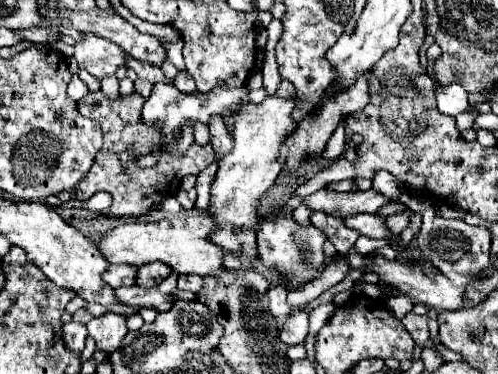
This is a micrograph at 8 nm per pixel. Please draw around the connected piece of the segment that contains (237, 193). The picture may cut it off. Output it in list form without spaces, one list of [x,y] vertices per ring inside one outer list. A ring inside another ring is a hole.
[[[267,96],[261,104],[245,102],[241,110],[233,116],[233,150],[219,160],[219,172],[211,184],[211,212],[215,214],[217,230],[211,234],[211,240],[229,252],[243,252],[245,256],[253,256],[257,252],[253,232],[257,230],[259,216],[259,198],[273,184],[277,174],[281,172],[281,162],[277,162],[277,154],[281,150],[281,142],[297,130],[297,122],[293,122],[293,110],[301,104],[295,96]]]

